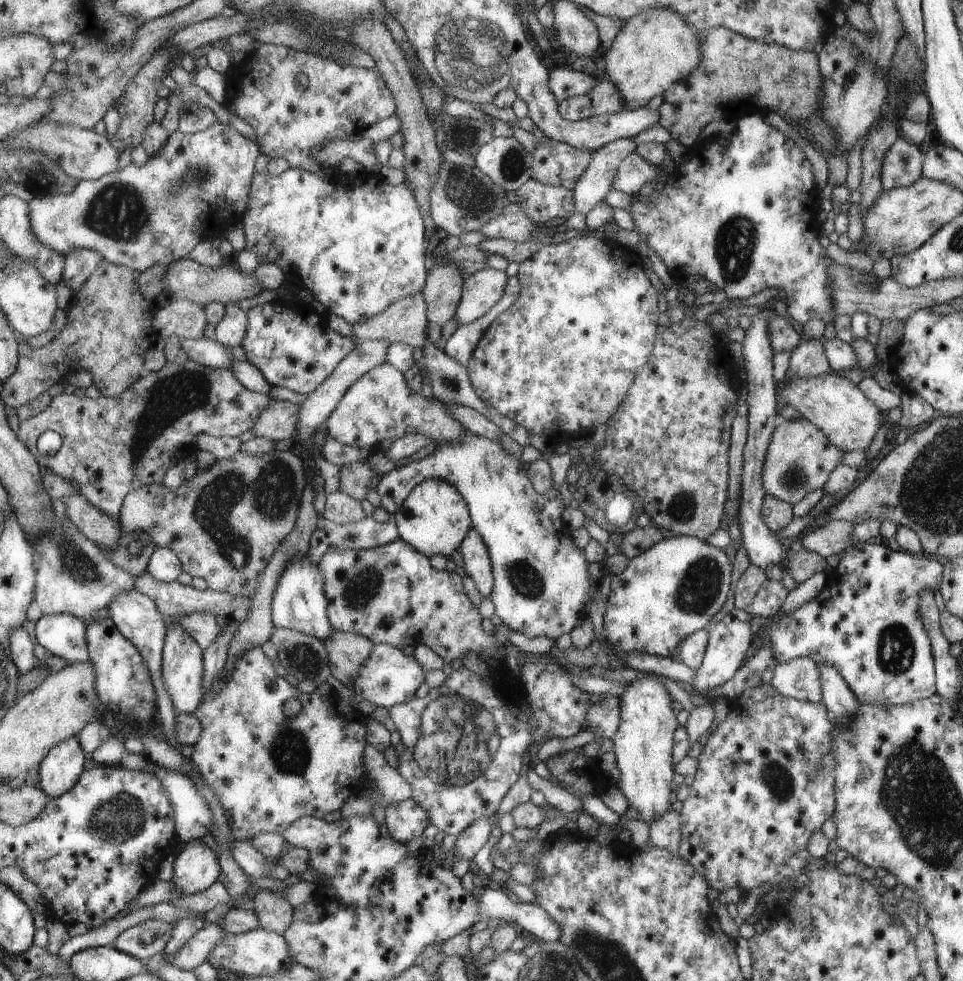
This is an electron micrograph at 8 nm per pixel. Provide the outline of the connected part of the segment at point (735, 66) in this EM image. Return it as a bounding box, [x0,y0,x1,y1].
[659,27,839,153]

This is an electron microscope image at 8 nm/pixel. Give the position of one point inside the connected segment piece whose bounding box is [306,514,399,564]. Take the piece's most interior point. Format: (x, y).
(367, 534)

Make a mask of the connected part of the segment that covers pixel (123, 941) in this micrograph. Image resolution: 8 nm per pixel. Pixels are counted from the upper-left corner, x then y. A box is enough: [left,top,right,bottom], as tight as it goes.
[112,921,172,961]

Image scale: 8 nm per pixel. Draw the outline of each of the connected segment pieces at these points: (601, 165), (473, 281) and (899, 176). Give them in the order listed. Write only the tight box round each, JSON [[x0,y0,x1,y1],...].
[[573,139,636,214],[454,267,508,326],[881,136,924,189]]

